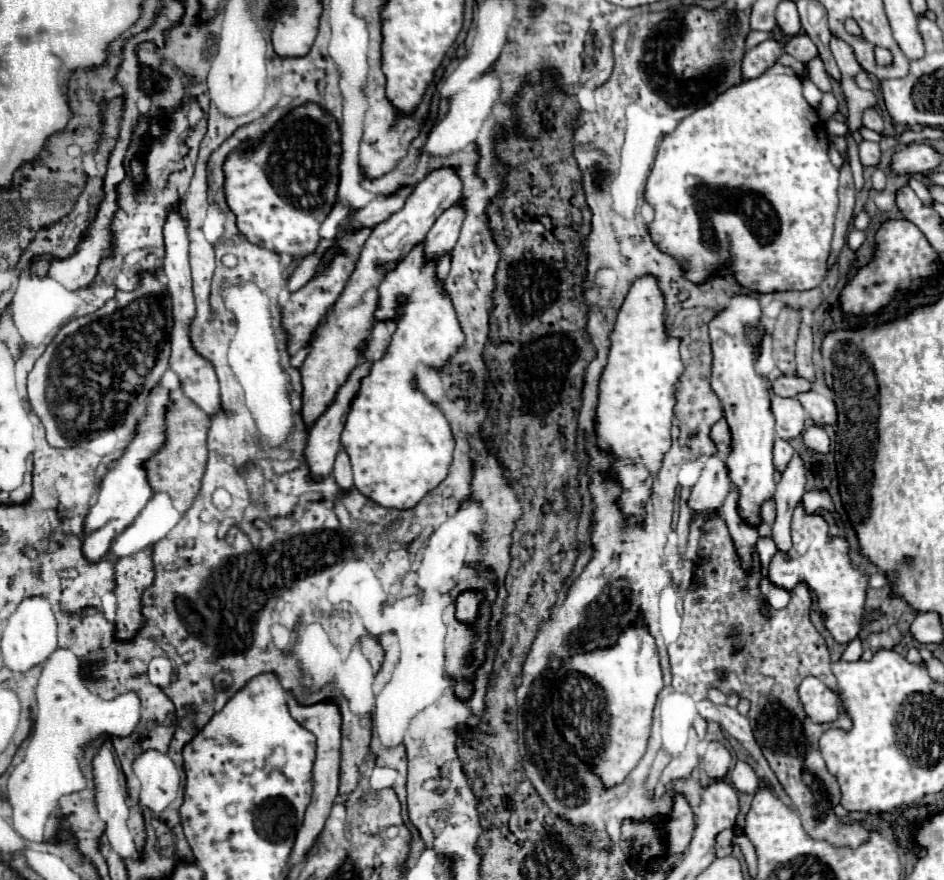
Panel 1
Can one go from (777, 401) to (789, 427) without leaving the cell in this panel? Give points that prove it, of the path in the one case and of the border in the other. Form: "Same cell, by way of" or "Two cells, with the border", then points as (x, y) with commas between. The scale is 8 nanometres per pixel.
Same cell, by way of (787, 414)

